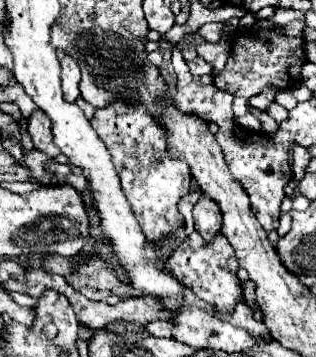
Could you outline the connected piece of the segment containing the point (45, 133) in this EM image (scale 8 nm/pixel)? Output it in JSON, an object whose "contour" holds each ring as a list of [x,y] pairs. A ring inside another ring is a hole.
{"contour":[[[35,110],[27,118],[27,124],[29,124],[29,134],[31,134],[35,148],[45,152],[49,158],[55,158],[57,154],[61,154],[59,148],[55,148],[55,144],[51,140],[51,124],[47,124],[47,118],[43,116],[41,110]]]}

